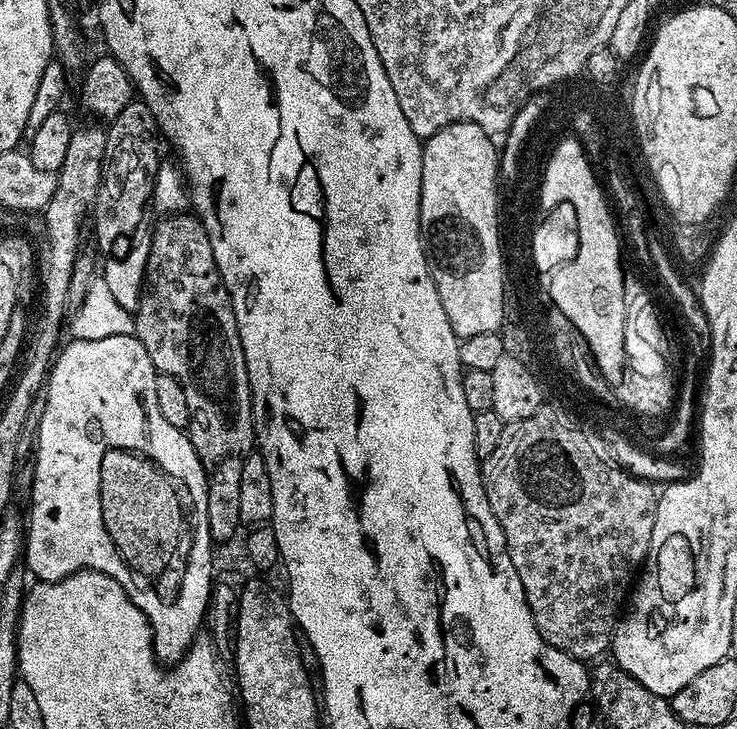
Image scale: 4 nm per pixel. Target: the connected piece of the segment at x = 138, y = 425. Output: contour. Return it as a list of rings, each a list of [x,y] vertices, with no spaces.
[[[133,334],[130,336],[115,336],[114,338],[98,338],[97,340],[78,340],[75,338],[69,340],[70,342],[65,348],[63,345],[59,349],[46,381],[46,410],[43,411],[34,451],[35,468],[30,489],[32,513],[26,516],[26,543],[22,548],[22,556],[25,561],[28,559],[28,564],[26,563],[27,571],[31,575],[33,572],[36,575],[35,579],[45,584],[53,584],[59,580],[64,580],[70,574],[89,568],[95,572],[111,576],[114,578],[114,582],[118,582],[122,586],[122,590],[126,590],[128,589],[128,572],[124,572],[124,564],[120,564],[120,556],[117,556],[118,550],[112,546],[108,548],[107,554],[104,552],[104,546],[111,545],[112,539],[104,528],[103,521],[101,521],[102,504],[96,504],[96,464],[100,461],[101,456],[106,454],[109,448],[121,448],[124,444],[128,444],[128,451],[130,452],[136,452],[138,446],[150,446],[151,444],[160,444],[160,448],[164,448],[164,440],[168,440],[168,472],[172,472],[172,476],[180,476],[180,480],[184,480],[184,484],[188,484],[188,488],[196,488],[196,496],[200,496],[200,500],[208,500],[208,479],[194,446],[188,440],[187,431],[183,428],[170,426],[170,422],[166,422],[166,418],[162,418],[162,413],[156,408],[158,397],[154,395],[154,382],[158,373],[156,367],[152,364],[152,359],[146,354],[146,346],[142,346],[142,342],[138,337]]]

